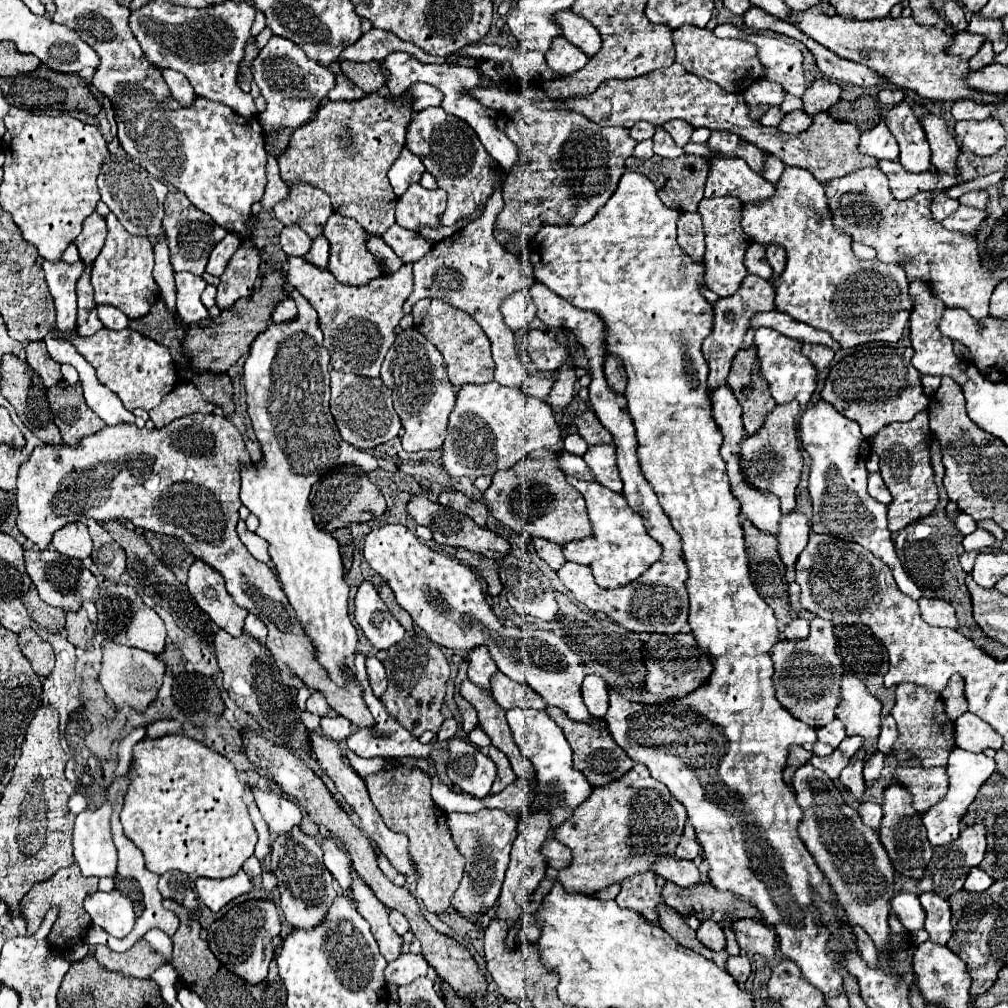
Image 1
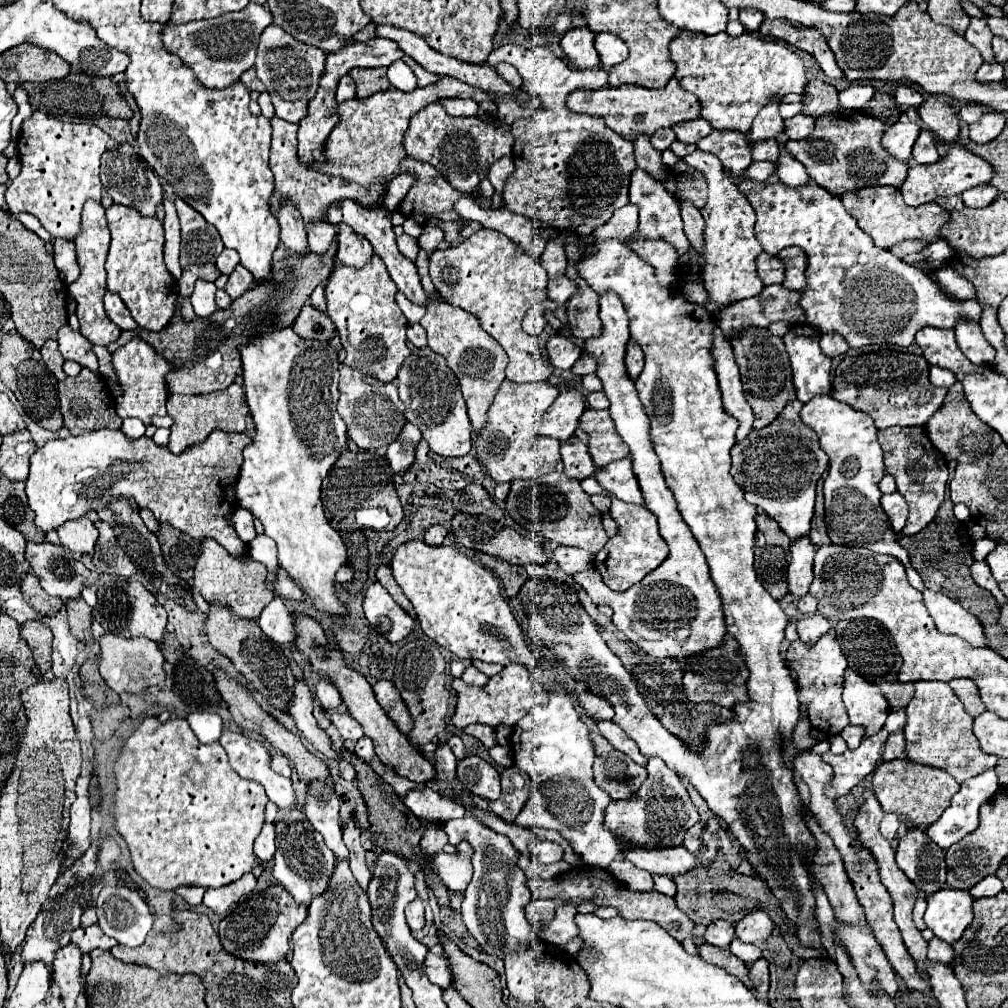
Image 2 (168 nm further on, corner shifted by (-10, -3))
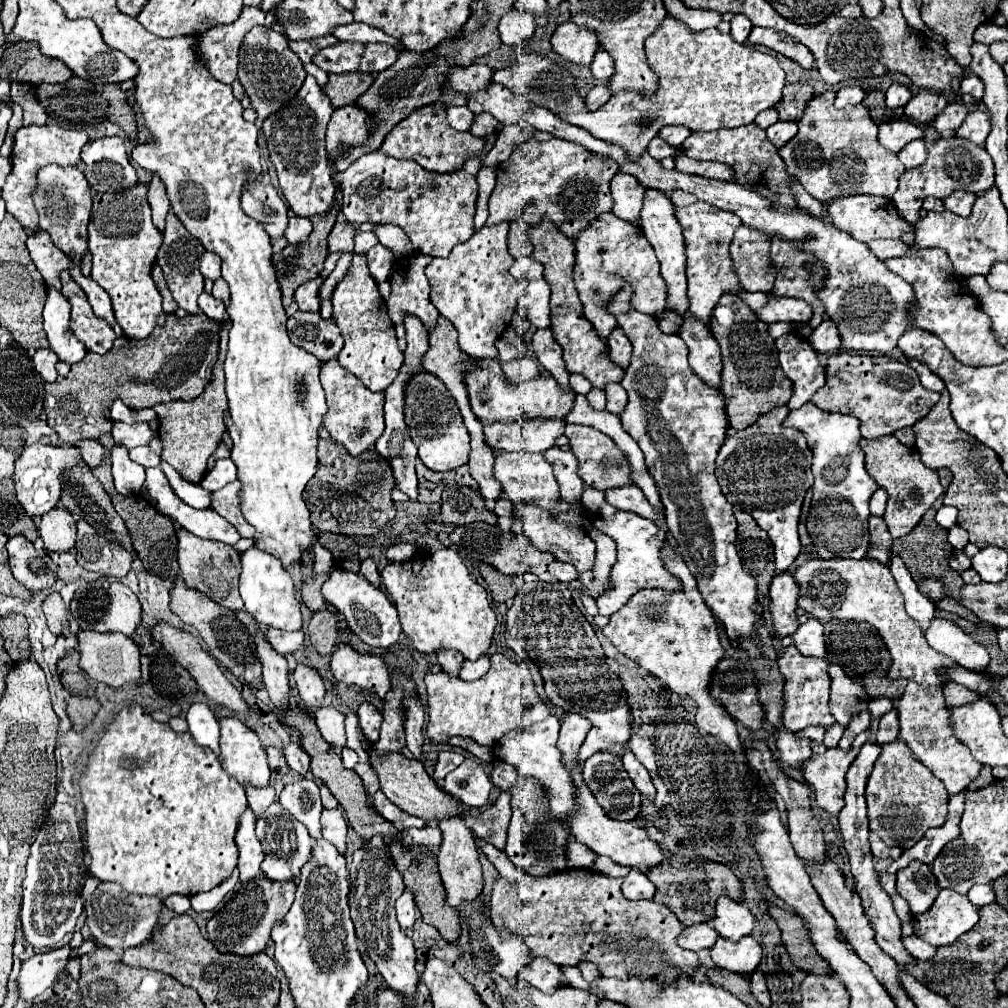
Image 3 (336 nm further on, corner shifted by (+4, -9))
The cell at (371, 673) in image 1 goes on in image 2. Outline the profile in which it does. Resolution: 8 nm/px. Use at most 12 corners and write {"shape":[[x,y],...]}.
{"shape":[[379,680],[375,698],[409,736],[411,714],[391,680]]}

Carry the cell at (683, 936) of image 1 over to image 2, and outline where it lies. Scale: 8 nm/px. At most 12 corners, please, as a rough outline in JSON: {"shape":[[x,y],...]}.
{"shape":[[697,944],[699,956],[737,976],[747,988],[747,964],[729,950]]}

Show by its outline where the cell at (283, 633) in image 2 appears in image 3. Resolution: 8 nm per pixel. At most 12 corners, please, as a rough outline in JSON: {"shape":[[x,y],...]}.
{"shape":[[267,628],[269,644],[283,656],[303,646],[303,632]]}

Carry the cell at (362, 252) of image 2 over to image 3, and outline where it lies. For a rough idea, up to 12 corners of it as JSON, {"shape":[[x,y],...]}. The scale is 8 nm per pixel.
{"shape":[[343,214],[329,234],[329,252],[353,252],[357,228]]}

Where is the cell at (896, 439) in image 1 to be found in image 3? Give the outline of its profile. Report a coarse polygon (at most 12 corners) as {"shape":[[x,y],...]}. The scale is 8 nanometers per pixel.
{"shape":[[893,434],[861,438],[867,472],[889,494],[893,538],[943,494],[937,472]]}

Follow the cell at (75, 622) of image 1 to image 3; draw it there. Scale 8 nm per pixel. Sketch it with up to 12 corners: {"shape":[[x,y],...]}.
{"shape":[[57,590],[43,600],[47,626],[55,636],[69,634],[67,606]]}

